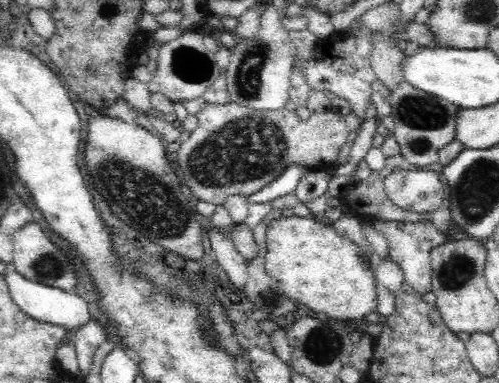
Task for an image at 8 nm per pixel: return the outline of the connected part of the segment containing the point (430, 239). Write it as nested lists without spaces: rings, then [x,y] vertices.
[[[387,219],[373,220],[375,230],[381,232],[388,242],[388,258],[396,262],[403,271],[404,283],[409,284],[417,293],[425,295],[432,291],[432,266],[430,252],[446,241],[446,235],[440,233],[431,222],[404,223],[403,221],[388,221]]]

